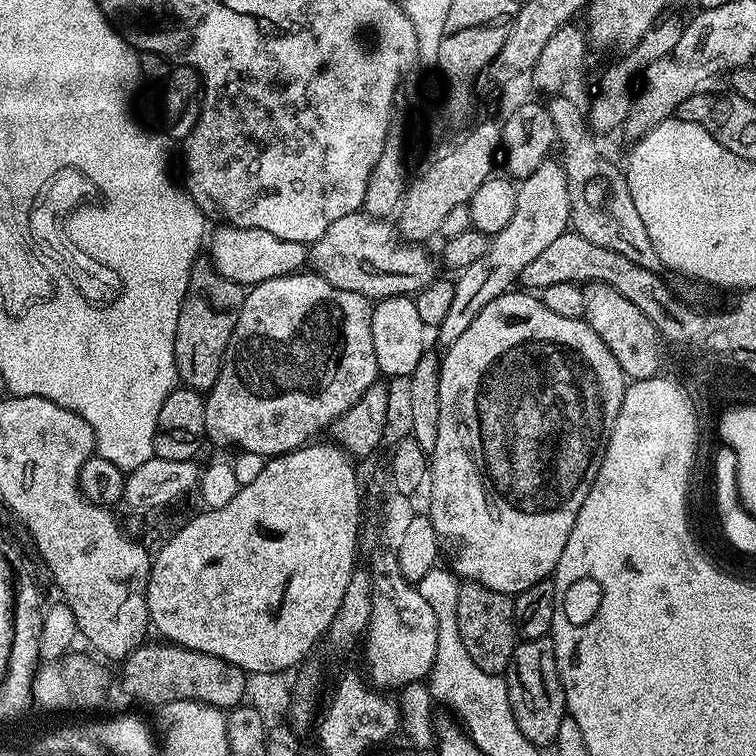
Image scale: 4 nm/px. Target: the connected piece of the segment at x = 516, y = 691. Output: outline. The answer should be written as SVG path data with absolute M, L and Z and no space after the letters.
M543 636L537 640L520 640L503 678L508 687L510 710L514 712L514 722L518 722L518 730L522 730L530 743L541 750L547 749L547 744L548 747L555 745L558 726L566 715L566 709L551 639Z

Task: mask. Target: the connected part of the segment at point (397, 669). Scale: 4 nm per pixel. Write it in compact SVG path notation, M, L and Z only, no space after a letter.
M377 551L368 562L371 578L371 614L368 627L364 633L364 660L365 673L369 681L380 690L387 689L387 684L395 690L404 688L405 685L416 681L423 681L434 666L434 654L438 650L438 624L434 618L434 610L422 598L419 587L415 583L404 579L398 566L384 553Z

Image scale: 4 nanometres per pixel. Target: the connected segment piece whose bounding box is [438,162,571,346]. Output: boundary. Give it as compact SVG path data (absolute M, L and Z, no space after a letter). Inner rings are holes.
M546 162L542 166L538 166L538 170L534 170L534 174L523 177L516 184L516 205L510 222L498 235L491 237L486 254L470 267L463 269L457 275L460 277L455 277L454 302L450 302L450 310L447 312L446 318L442 318L438 329L441 345L447 346L458 342L458 338L462 338L462 334L466 334L470 322L474 322L474 318L478 318L478 314L482 314L482 310L486 306L490 306L490 302L494 302L494 298L509 291L519 281L522 270L526 270L526 266L530 266L530 262L534 262L534 258L538 258L538 254L542 254L542 250L546 250L546 246L550 246L550 242L554 242L554 238L569 231L571 204L570 194L567 192L567 174L559 163L552 163Z

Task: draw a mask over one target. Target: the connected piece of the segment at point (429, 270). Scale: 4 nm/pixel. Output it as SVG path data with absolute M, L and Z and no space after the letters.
M361 210L346 214L346 218L338 218L338 222L330 224L330 230L322 234L310 248L310 264L315 275L322 276L330 286L338 286L338 290L350 290L359 296L368 297L369 301L385 300L391 296L412 296L421 292L438 279L436 260L427 252L427 247L416 242L403 239L395 223L379 216L369 216Z

